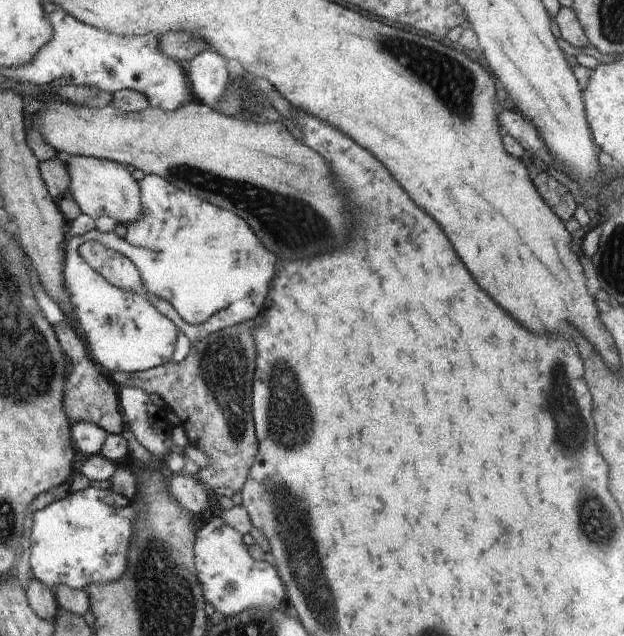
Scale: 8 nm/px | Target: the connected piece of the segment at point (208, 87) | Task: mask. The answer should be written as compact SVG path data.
M210 49L200 52L189 61L190 64L185 72L196 98L202 104L213 108L230 84L226 67L228 61Z

